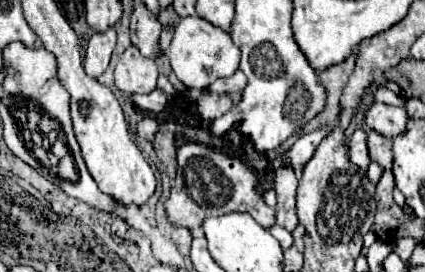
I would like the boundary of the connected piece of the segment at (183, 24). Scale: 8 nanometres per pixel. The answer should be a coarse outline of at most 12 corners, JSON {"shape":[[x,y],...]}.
{"shape":[[197,16],[177,24],[167,56],[187,88],[239,68],[231,34]]}

